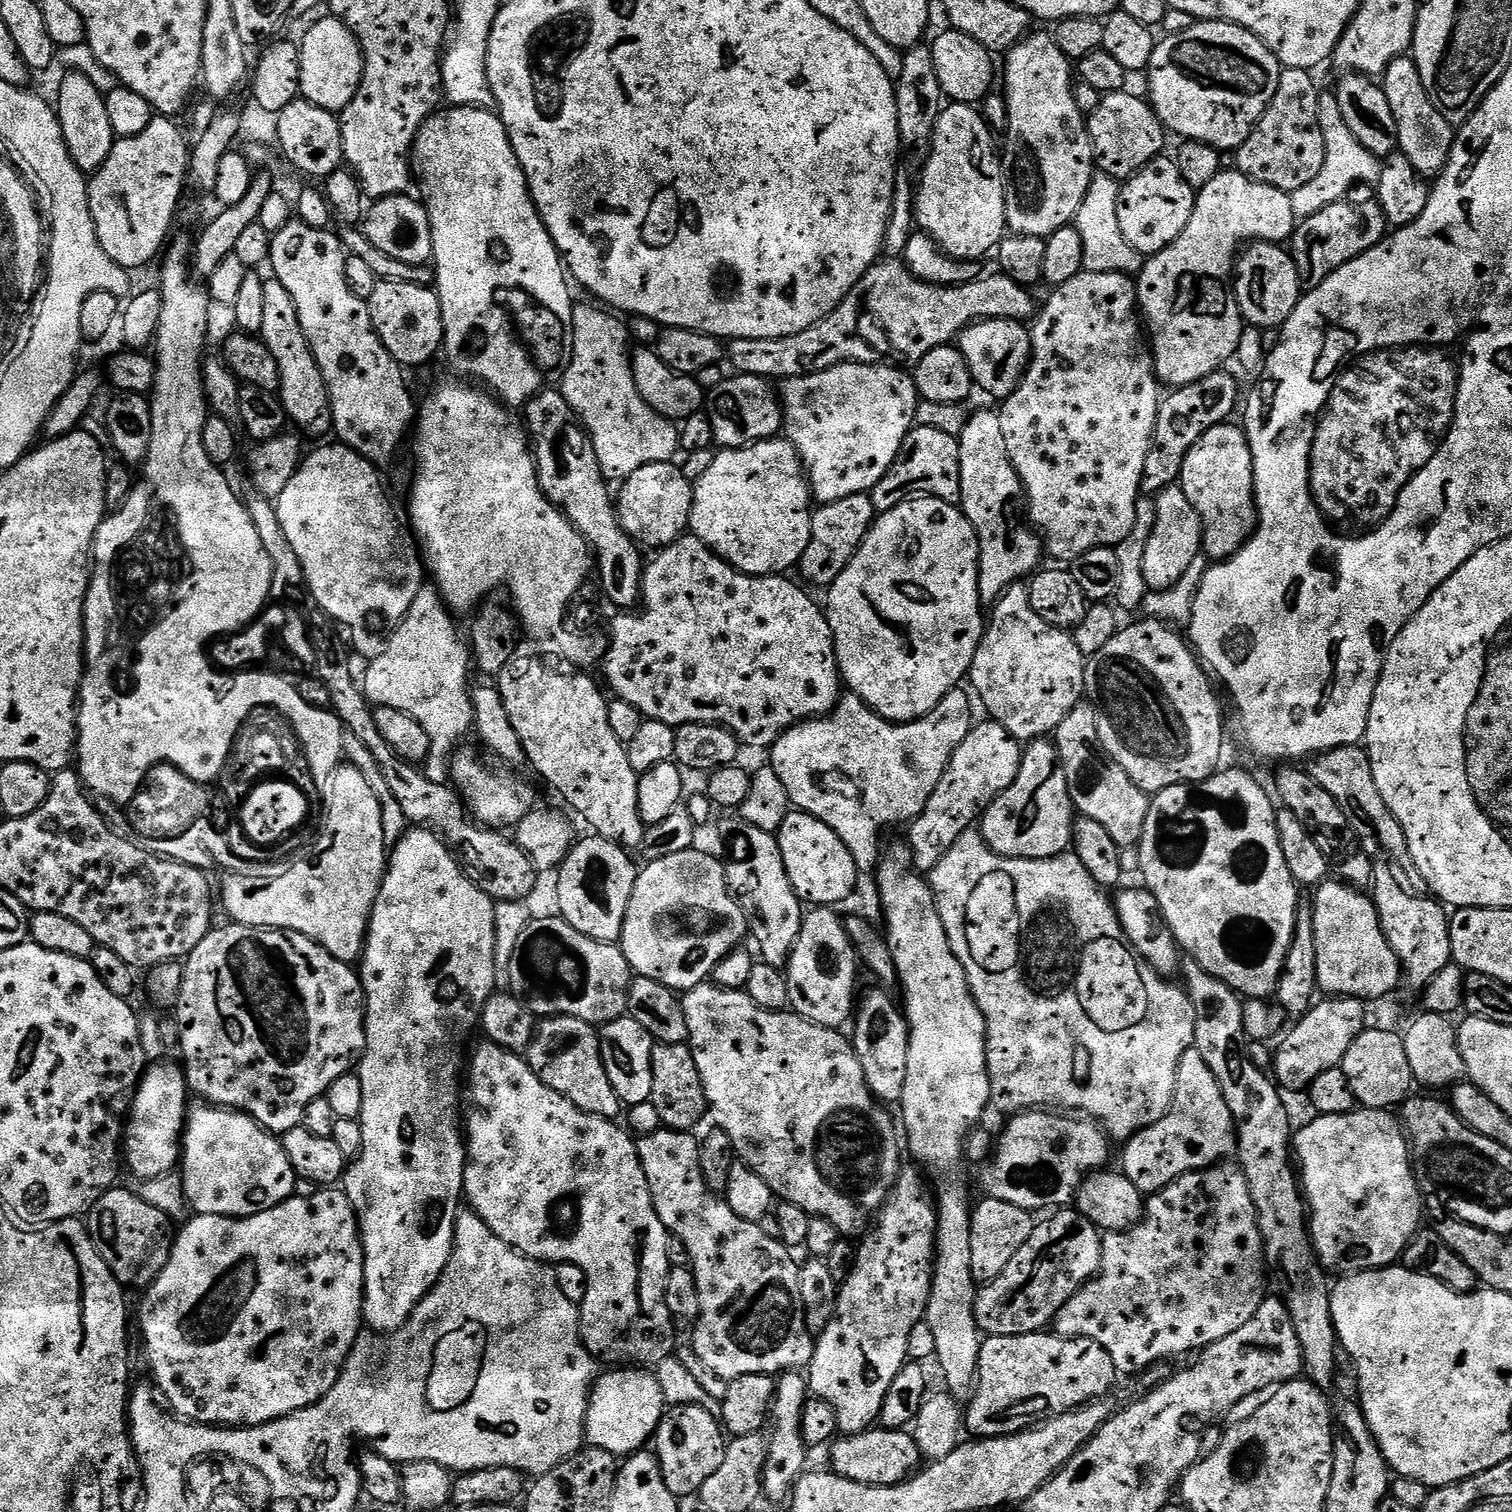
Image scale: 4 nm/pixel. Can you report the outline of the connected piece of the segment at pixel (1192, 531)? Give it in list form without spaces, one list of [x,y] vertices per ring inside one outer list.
[[[1179,486],[1163,488],[1161,492],[1155,493],[1154,501],[1154,528],[1143,555],[1142,574],[1145,575],[1145,582],[1151,591],[1161,592],[1174,586],[1174,582],[1178,582],[1178,578],[1186,574],[1190,562],[1194,562],[1194,558],[1201,555],[1204,527],[1198,518],[1198,510],[1190,506],[1190,498],[1186,498]]]

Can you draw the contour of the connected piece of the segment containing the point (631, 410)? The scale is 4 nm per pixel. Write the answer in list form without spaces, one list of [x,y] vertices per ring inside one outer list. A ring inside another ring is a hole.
[[[576,302],[572,305],[574,350],[572,351],[572,360],[564,369],[562,391],[566,402],[575,410],[588,437],[592,439],[592,445],[598,454],[598,466],[602,466],[605,480],[623,482],[640,467],[644,467],[650,462],[666,463],[671,461],[674,457],[672,455],[680,448],[680,433],[677,425],[664,416],[659,416],[644,401],[642,394],[638,394],[638,386],[634,386],[633,349],[628,348],[630,337],[627,323],[619,315],[605,310],[595,303],[592,304]]]

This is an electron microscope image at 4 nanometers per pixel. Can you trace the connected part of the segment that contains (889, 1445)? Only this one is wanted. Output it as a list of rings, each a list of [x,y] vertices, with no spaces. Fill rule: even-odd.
[[[873,1426],[868,1431],[859,1432],[853,1436],[841,1435],[832,1441],[830,1451],[832,1451],[831,1471],[842,1478],[850,1478],[850,1482],[862,1482],[866,1486],[894,1486],[895,1484],[902,1484],[922,1464],[922,1457],[911,1431],[899,1428]]]

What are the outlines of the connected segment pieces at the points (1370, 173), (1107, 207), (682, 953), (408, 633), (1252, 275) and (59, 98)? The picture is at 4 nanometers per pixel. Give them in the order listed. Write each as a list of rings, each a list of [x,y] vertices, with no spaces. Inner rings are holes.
[[[1324,90],[1320,93],[1318,123],[1322,125],[1322,138],[1326,138],[1326,162],[1318,173],[1318,178],[1314,178],[1307,186],[1302,186],[1302,190],[1290,193],[1294,214],[1300,220],[1310,218],[1310,214],[1318,214],[1318,210],[1326,210],[1326,206],[1341,203],[1347,197],[1344,195],[1355,184],[1374,186],[1382,174],[1381,157],[1370,154],[1370,150],[1366,150],[1366,146],[1362,146],[1362,142],[1354,138],[1350,126],[1346,126],[1346,118],[1342,118],[1342,110],[1338,107],[1335,95],[1331,91]]]
[[[1103,174],[1093,175],[1086,198],[1078,210],[1074,227],[1082,238],[1082,258],[1085,272],[1121,272],[1127,276],[1138,274],[1144,268],[1146,257],[1122,234],[1118,227],[1118,194],[1120,184],[1113,176]]]
[[[691,847],[682,854],[670,854],[670,858],[649,860],[643,865],[645,868],[639,869],[618,941],[618,947],[624,952],[626,962],[635,975],[654,978],[654,982],[662,982],[662,986],[677,994],[689,992],[705,983],[716,969],[716,964],[737,951],[743,945],[740,943],[744,935],[747,937],[750,932],[750,921],[728,886],[725,861],[715,860],[708,852],[696,851],[695,847]]]
[[[425,586],[418,590],[414,602],[410,602],[410,610],[402,618],[402,622],[394,630],[388,640],[388,645],[382,654],[371,657],[368,669],[362,672],[362,687],[364,695],[373,705],[382,708],[393,708],[399,712],[410,714],[422,730],[426,730],[426,738],[430,738],[428,758],[422,765],[424,777],[430,782],[448,784],[452,758],[457,751],[460,739],[474,728],[472,715],[472,692],[468,688],[468,662],[470,666],[470,648],[467,643],[460,641],[456,633],[456,624],[453,613],[450,611],[440,592],[434,586]]]
[[[1252,242],[1239,253],[1234,273],[1234,291],[1236,301],[1240,307],[1240,314],[1249,325],[1261,330],[1268,328],[1279,329],[1289,323],[1292,319],[1292,312],[1299,308],[1302,299],[1302,289],[1296,264],[1292,260],[1292,253],[1287,247],[1270,244],[1267,242]]]
[[[65,71],[60,80],[60,93],[54,99],[56,116],[62,126],[62,138],[70,150],[70,158],[79,166],[81,172],[93,174],[103,166],[110,154],[117,136],[110,126],[110,117],[106,111],[105,93],[100,92],[86,74],[78,71]]]

